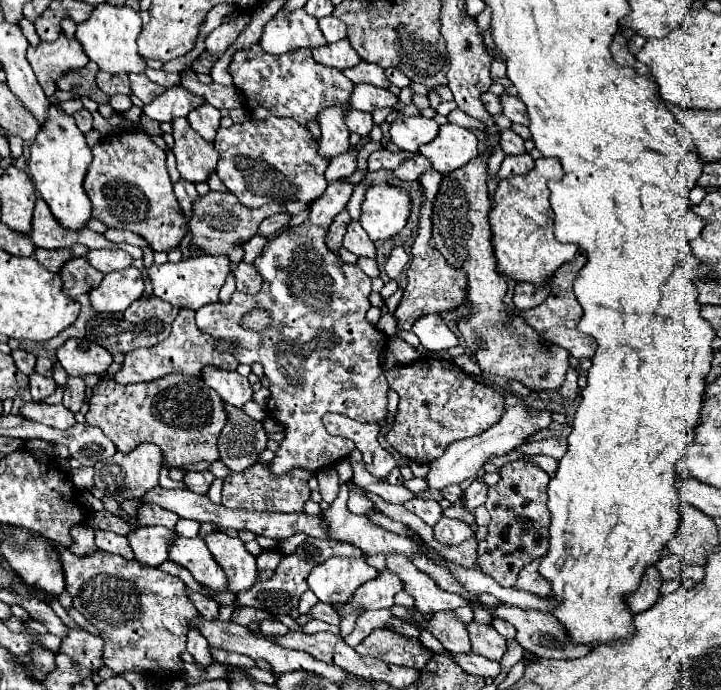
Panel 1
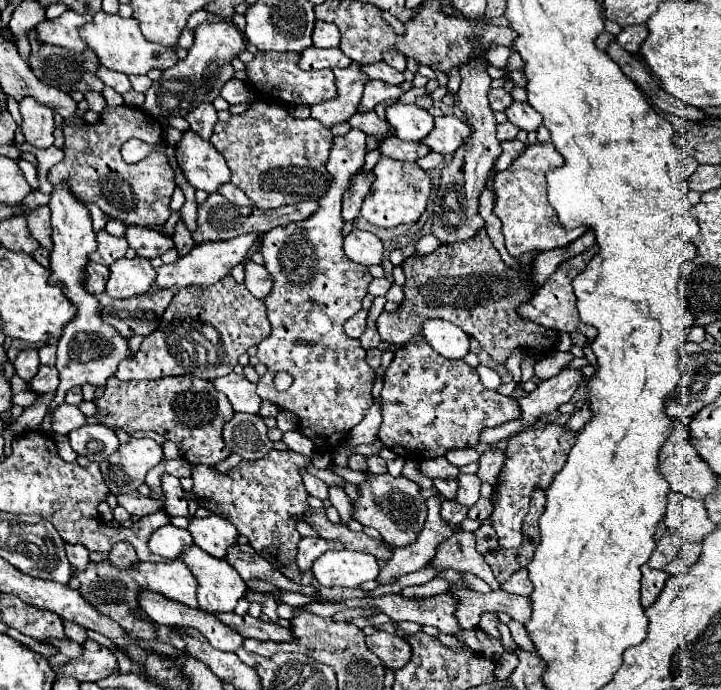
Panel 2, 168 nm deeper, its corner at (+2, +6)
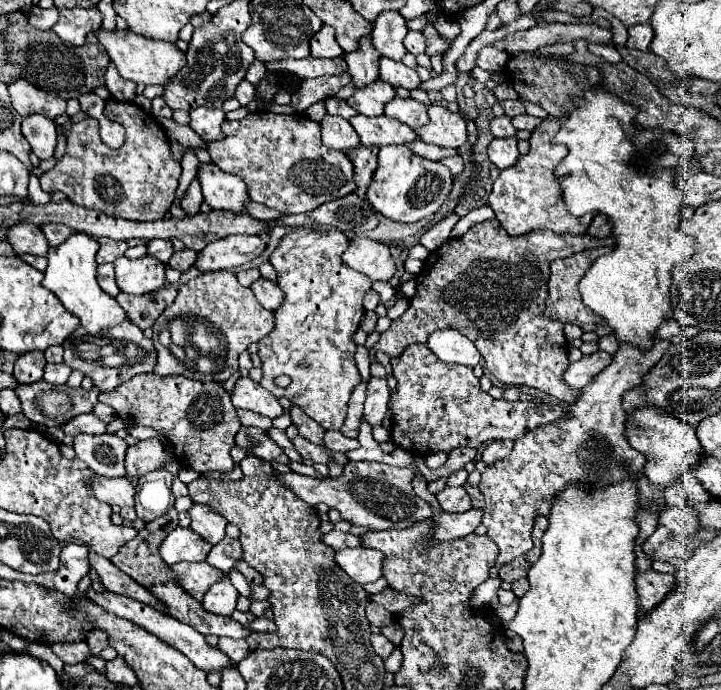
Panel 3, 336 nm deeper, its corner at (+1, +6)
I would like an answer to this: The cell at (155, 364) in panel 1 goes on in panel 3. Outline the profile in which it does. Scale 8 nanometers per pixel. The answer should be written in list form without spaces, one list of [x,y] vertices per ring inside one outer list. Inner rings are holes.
[[[203,273],[197,279],[179,285],[177,299],[155,321],[153,341],[157,347],[157,367],[153,373],[223,383],[237,373],[239,353],[247,351],[251,343],[267,337],[273,331],[273,325],[273,313],[257,303],[251,289],[239,285],[235,273]],[[171,327],[183,327],[181,345],[173,341]]]

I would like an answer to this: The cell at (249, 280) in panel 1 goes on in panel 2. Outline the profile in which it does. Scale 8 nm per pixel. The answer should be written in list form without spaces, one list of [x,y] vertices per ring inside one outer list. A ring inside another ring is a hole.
[[[246,261],[244,265],[244,271],[246,271],[246,289],[258,297],[258,299],[264,299],[270,289],[272,289],[272,277],[270,273],[264,269],[264,265],[256,265],[254,261]]]

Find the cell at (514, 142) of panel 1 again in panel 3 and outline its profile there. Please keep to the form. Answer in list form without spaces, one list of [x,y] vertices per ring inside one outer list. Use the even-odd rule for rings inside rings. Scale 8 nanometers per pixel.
[[[507,115],[493,117],[489,127],[495,137],[515,137],[515,133],[517,133],[517,129],[513,129],[513,125],[511,125],[511,117],[507,117]]]

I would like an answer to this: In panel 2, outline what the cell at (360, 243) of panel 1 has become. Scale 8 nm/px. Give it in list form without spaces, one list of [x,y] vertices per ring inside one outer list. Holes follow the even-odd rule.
[[[354,229],[344,239],[344,253],[360,265],[378,265],[382,261],[382,251],[382,241],[370,231]]]

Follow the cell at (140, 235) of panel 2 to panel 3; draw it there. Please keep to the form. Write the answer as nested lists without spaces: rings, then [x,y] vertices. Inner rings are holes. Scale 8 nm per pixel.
[[[153,239],[147,245],[147,255],[155,257],[155,259],[159,259],[163,263],[167,263],[169,257],[173,255],[173,243],[165,241],[165,239]]]

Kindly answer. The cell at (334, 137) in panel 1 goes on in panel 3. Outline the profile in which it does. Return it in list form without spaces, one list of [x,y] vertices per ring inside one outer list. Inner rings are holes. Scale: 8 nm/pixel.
[[[367,33],[359,47],[353,51],[353,53],[347,53],[345,55],[345,61],[347,61],[347,67],[349,67],[349,75],[353,77],[353,85],[357,89],[373,83],[379,75],[379,69],[377,69],[377,61],[381,59],[379,51],[373,47],[371,43],[371,33]]]

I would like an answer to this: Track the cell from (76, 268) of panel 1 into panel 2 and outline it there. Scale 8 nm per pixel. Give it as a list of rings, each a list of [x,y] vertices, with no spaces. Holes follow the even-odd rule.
[[[88,263],[86,269],[84,269],[84,289],[92,295],[98,295],[98,293],[104,293],[104,285],[108,281],[108,267],[104,265],[98,265],[98,263]]]

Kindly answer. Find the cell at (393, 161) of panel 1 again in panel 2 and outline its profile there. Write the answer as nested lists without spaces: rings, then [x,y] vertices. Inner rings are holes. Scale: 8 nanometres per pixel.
[[[390,137],[380,143],[380,155],[392,157],[398,161],[416,161],[428,153],[430,153],[430,149],[424,143],[408,143],[398,137]]]

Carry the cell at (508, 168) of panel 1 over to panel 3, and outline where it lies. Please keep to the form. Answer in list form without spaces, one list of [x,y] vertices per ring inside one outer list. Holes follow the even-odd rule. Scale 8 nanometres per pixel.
[[[515,137],[493,139],[491,145],[489,145],[489,159],[491,159],[491,163],[495,163],[499,169],[505,169],[505,167],[515,165],[517,159],[519,159],[517,139],[515,139]]]

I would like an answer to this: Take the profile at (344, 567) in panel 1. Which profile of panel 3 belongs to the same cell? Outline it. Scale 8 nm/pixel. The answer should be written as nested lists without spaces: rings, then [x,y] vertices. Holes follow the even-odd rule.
[[[365,547],[341,549],[341,551],[337,551],[335,559],[337,559],[337,565],[341,569],[345,569],[345,573],[361,585],[373,583],[383,575],[381,569],[383,569],[385,557],[381,557],[381,551],[365,549]]]

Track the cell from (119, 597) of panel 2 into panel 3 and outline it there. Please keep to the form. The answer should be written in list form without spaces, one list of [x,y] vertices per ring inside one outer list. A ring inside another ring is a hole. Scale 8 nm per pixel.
[[[179,563],[179,565],[171,565],[171,569],[175,571],[179,583],[183,585],[183,589],[195,597],[197,601],[203,599],[203,595],[209,591],[209,587],[217,581],[221,581],[221,577],[225,577],[223,571],[219,571],[217,567],[209,565],[209,563]]]

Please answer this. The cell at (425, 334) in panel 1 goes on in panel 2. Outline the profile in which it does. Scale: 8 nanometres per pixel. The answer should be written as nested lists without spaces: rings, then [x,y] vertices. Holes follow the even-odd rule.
[[[428,319],[424,321],[422,335],[434,351],[448,359],[462,359],[470,349],[468,335],[450,321]]]

